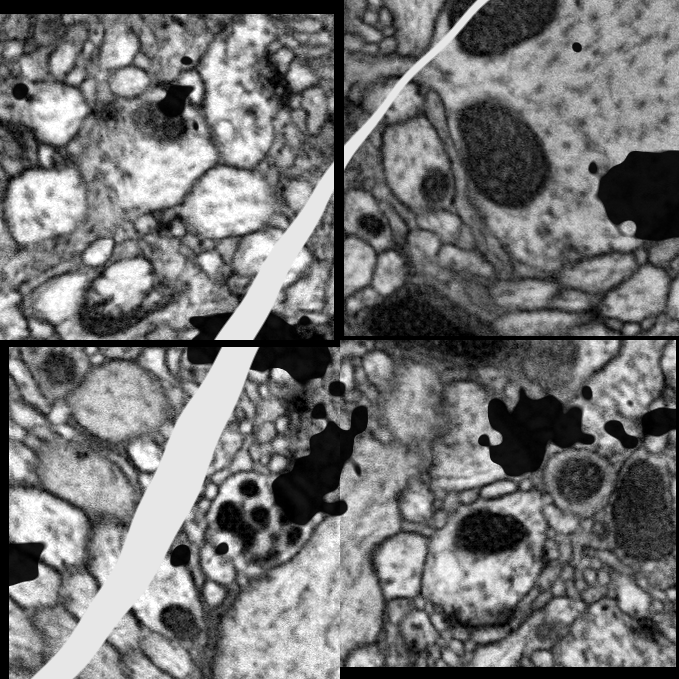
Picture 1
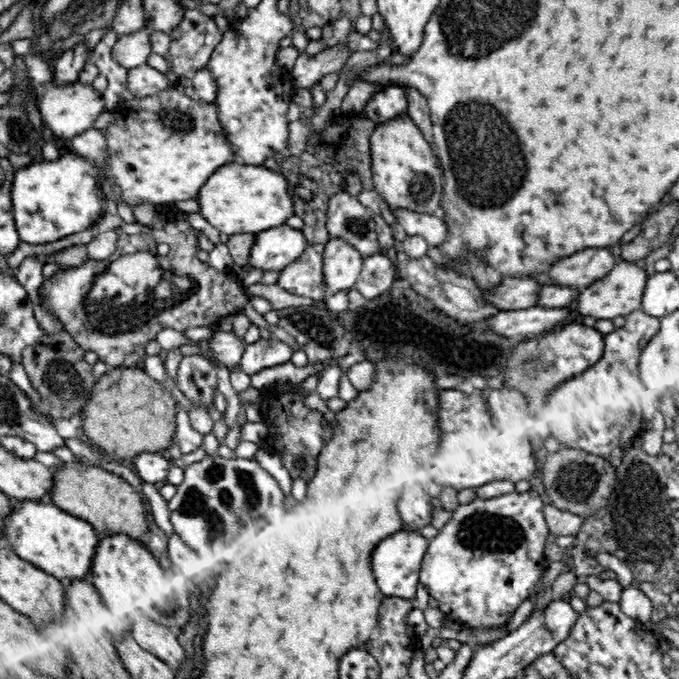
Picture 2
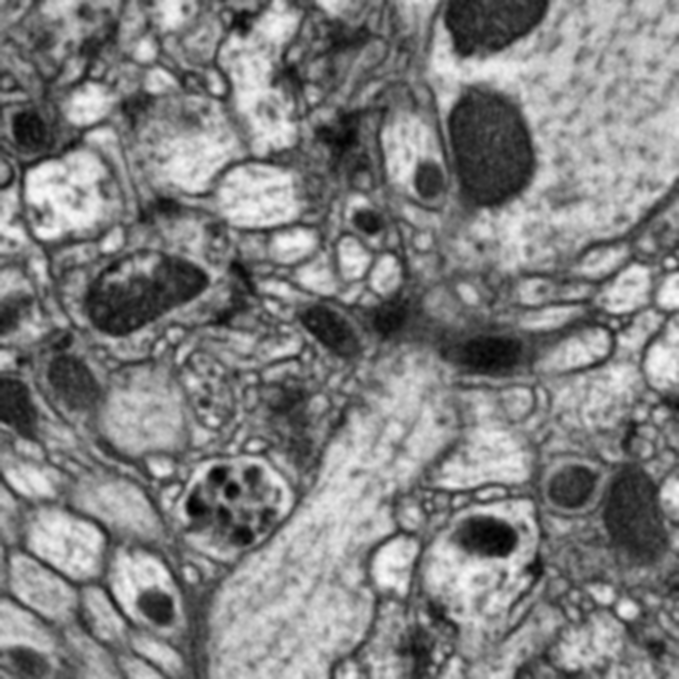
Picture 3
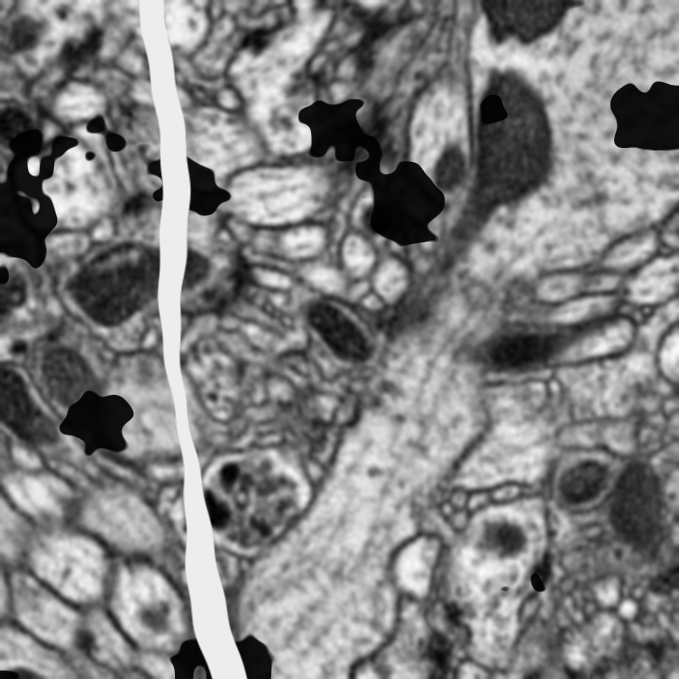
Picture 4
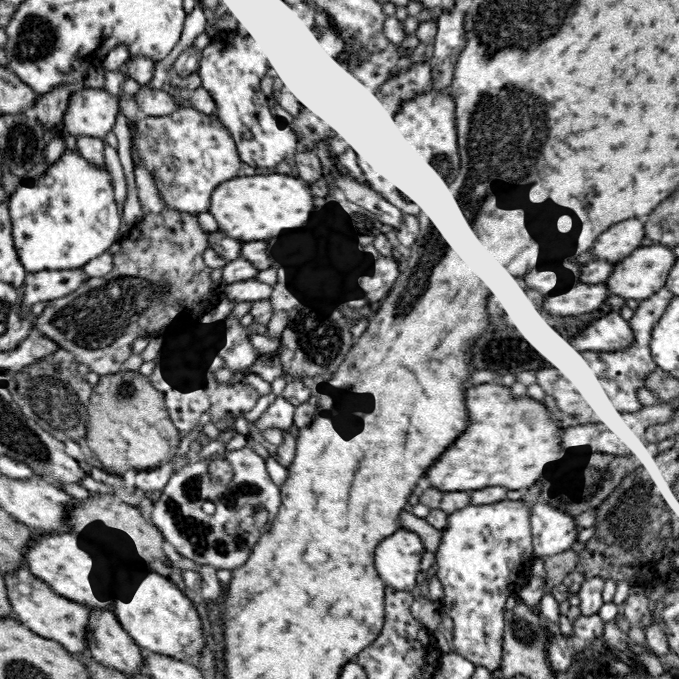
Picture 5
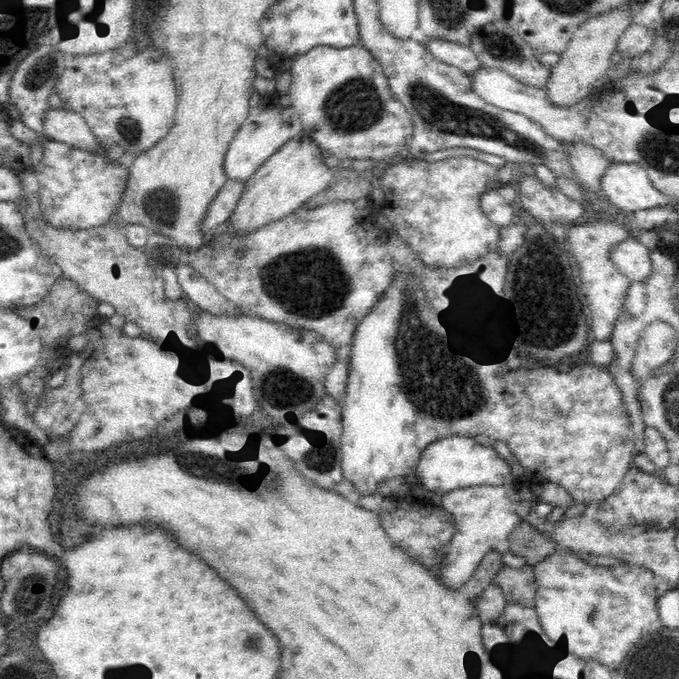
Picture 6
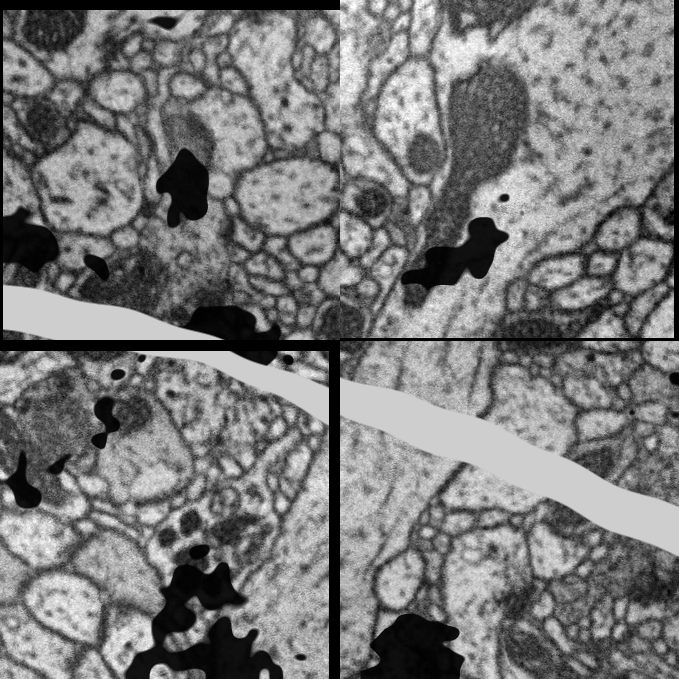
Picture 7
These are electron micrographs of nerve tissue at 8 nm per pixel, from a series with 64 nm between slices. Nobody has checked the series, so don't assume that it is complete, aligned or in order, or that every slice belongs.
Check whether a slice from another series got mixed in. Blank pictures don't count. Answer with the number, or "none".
6

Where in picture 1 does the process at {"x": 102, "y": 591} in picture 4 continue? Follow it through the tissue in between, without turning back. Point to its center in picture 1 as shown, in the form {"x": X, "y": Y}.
{"x": 37, "y": 523}

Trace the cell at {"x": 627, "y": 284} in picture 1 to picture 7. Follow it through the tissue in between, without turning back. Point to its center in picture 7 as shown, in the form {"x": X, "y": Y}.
{"x": 646, "y": 263}

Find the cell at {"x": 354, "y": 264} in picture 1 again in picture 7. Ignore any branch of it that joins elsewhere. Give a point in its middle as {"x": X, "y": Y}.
{"x": 353, "y": 234}

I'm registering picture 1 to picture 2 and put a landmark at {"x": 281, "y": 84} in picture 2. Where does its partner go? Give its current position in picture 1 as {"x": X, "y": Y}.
{"x": 273, "y": 88}

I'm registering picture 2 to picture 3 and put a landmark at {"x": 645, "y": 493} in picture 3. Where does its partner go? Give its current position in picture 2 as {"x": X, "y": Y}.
{"x": 653, "y": 490}

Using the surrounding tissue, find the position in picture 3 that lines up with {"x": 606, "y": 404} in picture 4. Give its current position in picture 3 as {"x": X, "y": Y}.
{"x": 594, "y": 413}

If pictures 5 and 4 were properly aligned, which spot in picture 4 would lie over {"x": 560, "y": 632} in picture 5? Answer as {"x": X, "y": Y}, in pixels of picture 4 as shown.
{"x": 578, "y": 630}

